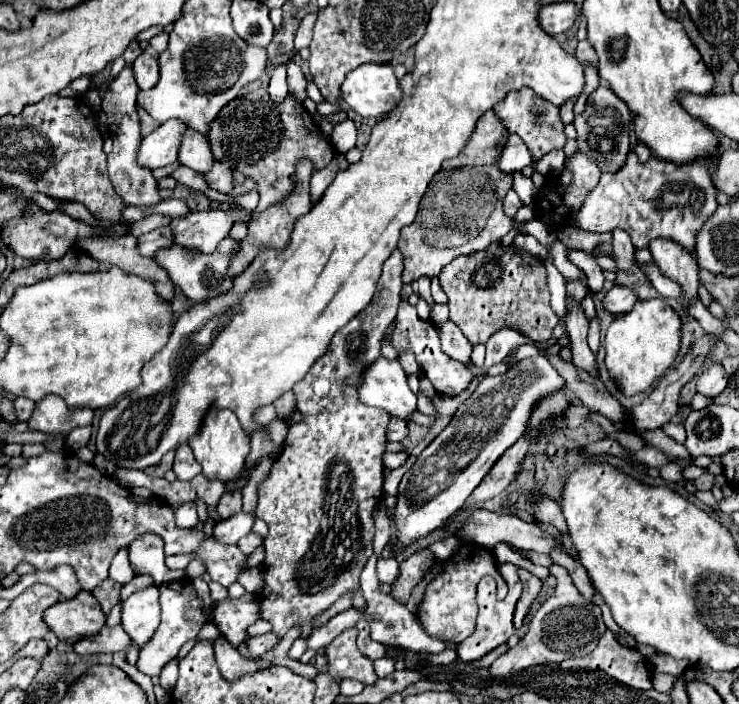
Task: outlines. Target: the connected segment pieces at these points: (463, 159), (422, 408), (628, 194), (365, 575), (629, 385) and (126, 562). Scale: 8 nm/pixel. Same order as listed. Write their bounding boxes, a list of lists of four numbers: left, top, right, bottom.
[[442,111,508,169],[418,391,438,415],[574,133,718,251],[360,555,446,653],[602,285,682,397],[110,547,134,583]]

